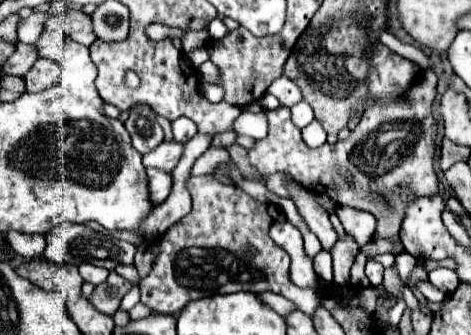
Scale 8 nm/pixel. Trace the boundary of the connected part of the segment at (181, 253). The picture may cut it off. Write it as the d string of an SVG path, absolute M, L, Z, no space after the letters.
M214 174L194 176L188 180L186 186L192 196L192 210L188 216L170 226L160 238L152 242L154 246L158 246L158 256L154 258L150 274L144 278L144 290L142 282L138 284L142 304L150 306L150 310L158 314L176 314L188 302L200 300L204 296L232 294L240 290L260 294L270 290L292 300L302 312L312 316L314 310L320 306L320 298L312 290L302 290L290 282L290 256L268 236L272 218L266 212L266 204L250 198L244 190L240 190L234 184L222 184Z

